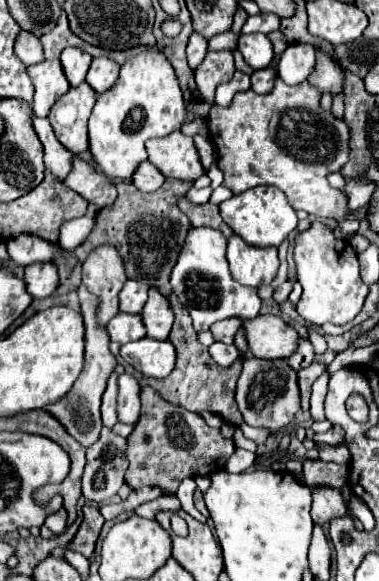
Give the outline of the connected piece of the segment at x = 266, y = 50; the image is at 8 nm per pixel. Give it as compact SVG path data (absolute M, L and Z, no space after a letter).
M252 33L252 35L240 35L238 39L238 51L244 55L244 61L252 69L264 69L270 65L274 51L272 43L264 33Z

